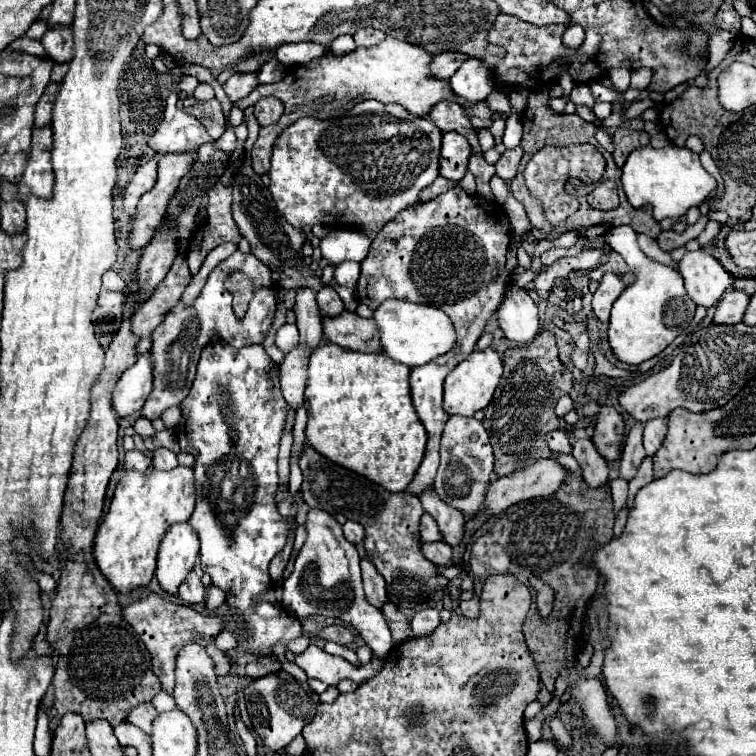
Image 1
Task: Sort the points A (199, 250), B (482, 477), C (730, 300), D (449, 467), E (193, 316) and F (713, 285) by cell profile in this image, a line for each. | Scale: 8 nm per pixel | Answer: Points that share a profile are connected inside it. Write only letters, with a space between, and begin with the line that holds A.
A
B D
C
E
F

